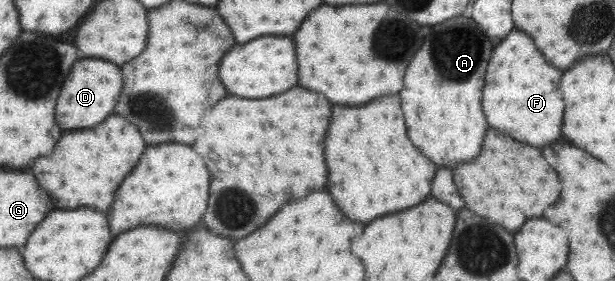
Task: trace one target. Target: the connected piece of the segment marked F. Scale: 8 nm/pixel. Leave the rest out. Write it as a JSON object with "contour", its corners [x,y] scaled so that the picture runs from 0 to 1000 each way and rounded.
{"contour":[[[844,107],[831,114],[831,128],[805,171],[805,214],[798,214],[798,242],[792,242],[785,384],[792,384],[792,427],[798,427],[798,448],[824,484],[837,484],[837,498],[850,498],[854,512],[870,512],[876,527],[902,505],[912,484],[919,384],[909,327],[912,263],[912,249],[889,228],[857,121]]]}

